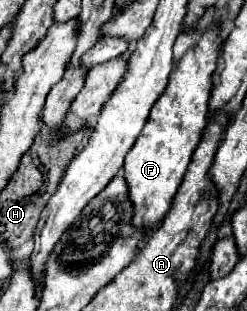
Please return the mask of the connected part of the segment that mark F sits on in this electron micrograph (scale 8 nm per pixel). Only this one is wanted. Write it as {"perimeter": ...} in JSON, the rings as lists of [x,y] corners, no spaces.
{"perimeter":[[[216,28],[206,30],[200,42],[180,58],[176,72],[170,74],[170,82],[162,92],[162,98],[150,110],[148,124],[144,126],[134,148],[124,162],[124,178],[128,184],[128,198],[132,202],[132,228],[142,230],[144,236],[156,228],[172,208],[174,196],[182,184],[192,152],[206,126],[208,100],[212,90],[212,72],[220,56],[220,32]]]}

